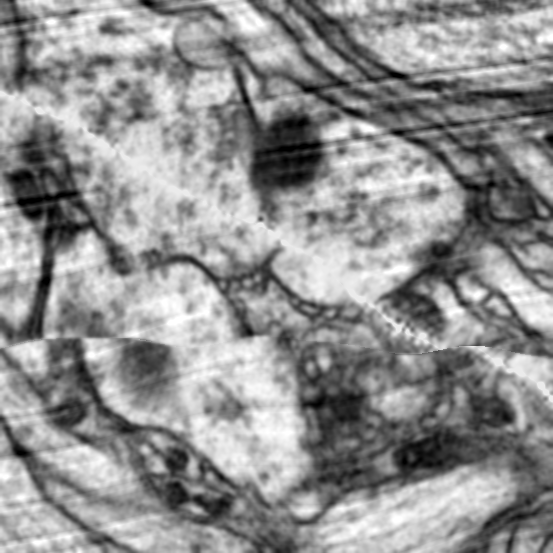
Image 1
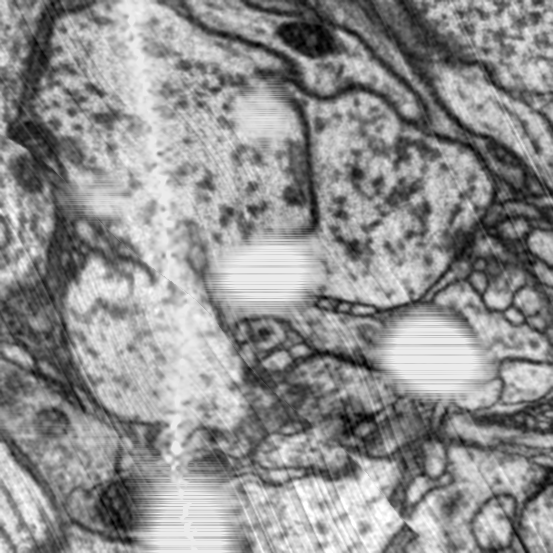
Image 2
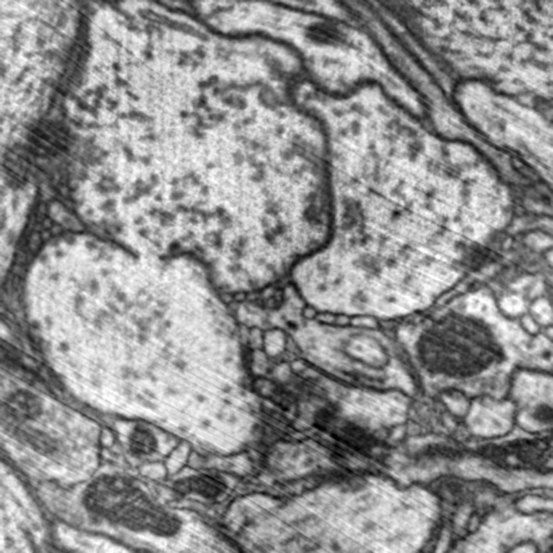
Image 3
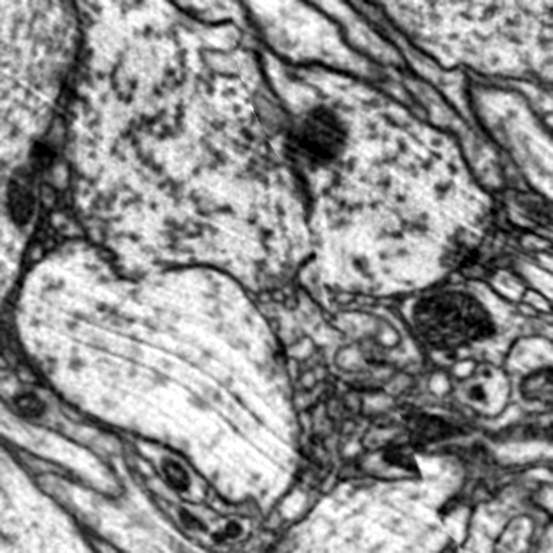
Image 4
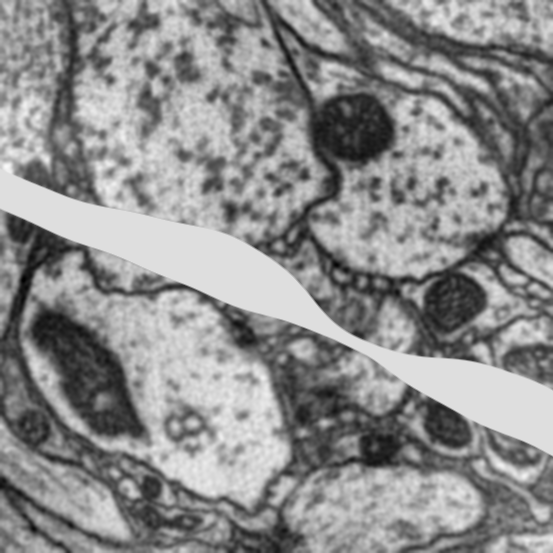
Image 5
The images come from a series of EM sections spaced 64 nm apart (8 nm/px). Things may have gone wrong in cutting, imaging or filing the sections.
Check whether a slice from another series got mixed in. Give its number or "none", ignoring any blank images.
none

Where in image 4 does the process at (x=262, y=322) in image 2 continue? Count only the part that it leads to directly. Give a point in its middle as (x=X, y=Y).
(x=303, y=351)

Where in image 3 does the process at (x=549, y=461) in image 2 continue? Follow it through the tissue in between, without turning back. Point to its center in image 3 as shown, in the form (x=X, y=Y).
(x=528, y=504)

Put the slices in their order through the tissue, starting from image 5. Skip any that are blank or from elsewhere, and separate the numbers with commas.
5, 1, 4, 3, 2

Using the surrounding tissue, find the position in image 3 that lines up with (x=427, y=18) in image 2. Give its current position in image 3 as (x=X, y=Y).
(x=438, y=23)

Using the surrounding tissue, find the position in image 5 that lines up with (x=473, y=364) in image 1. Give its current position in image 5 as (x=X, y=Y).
(x=452, y=335)

